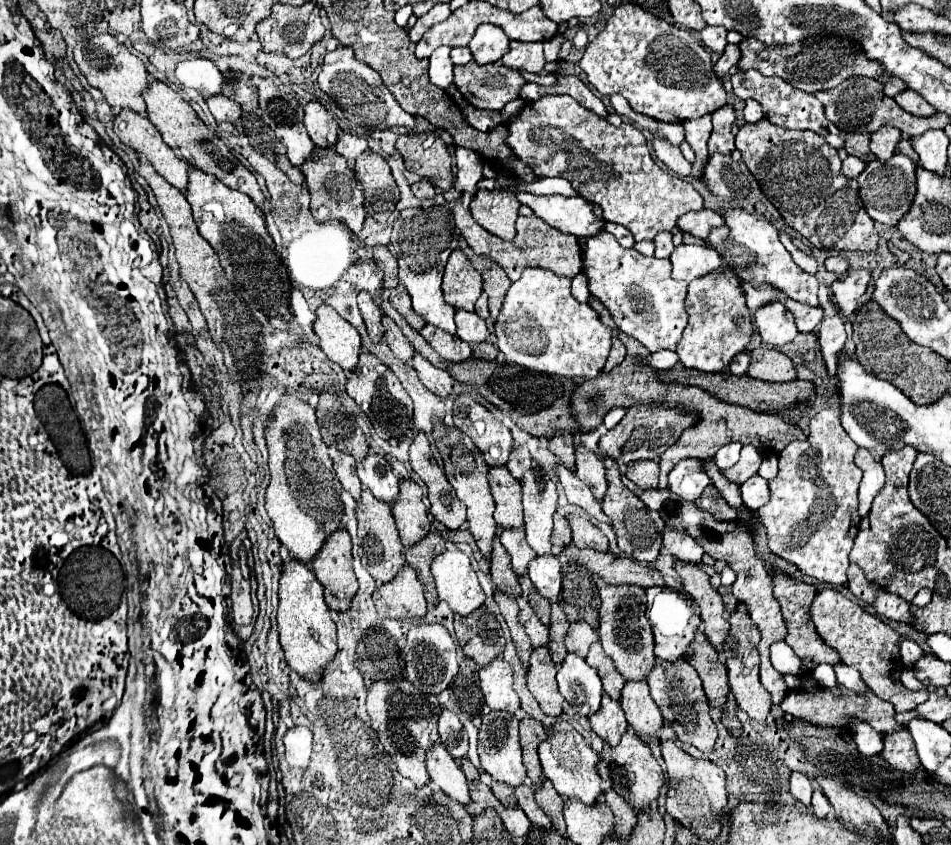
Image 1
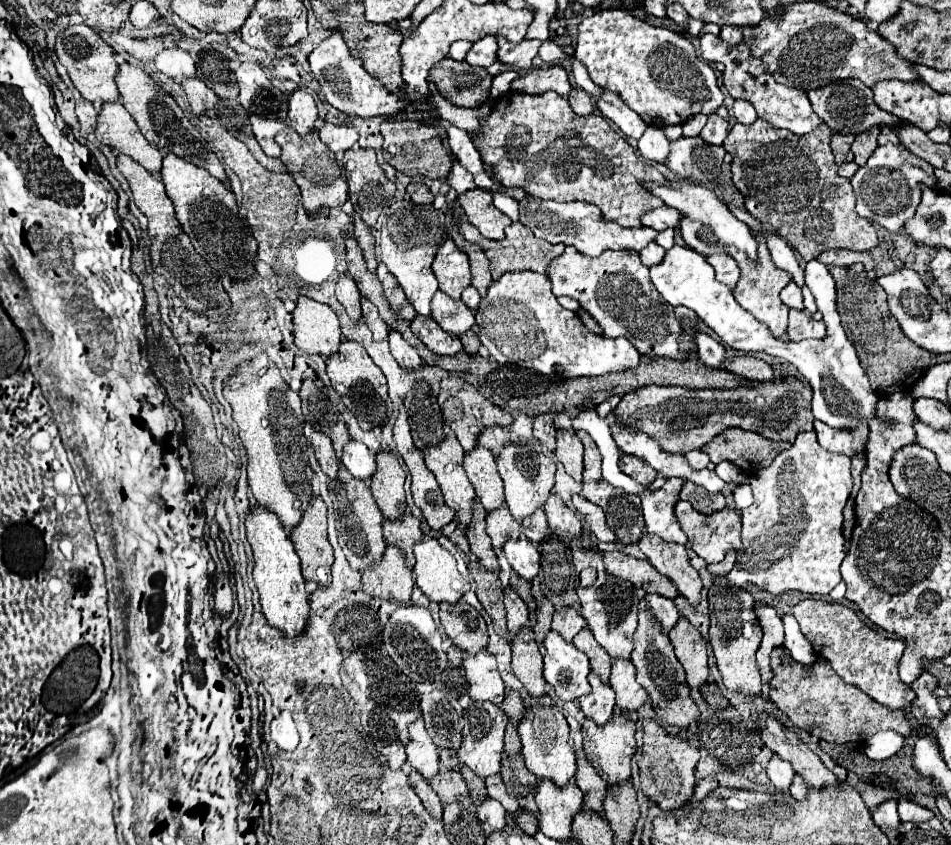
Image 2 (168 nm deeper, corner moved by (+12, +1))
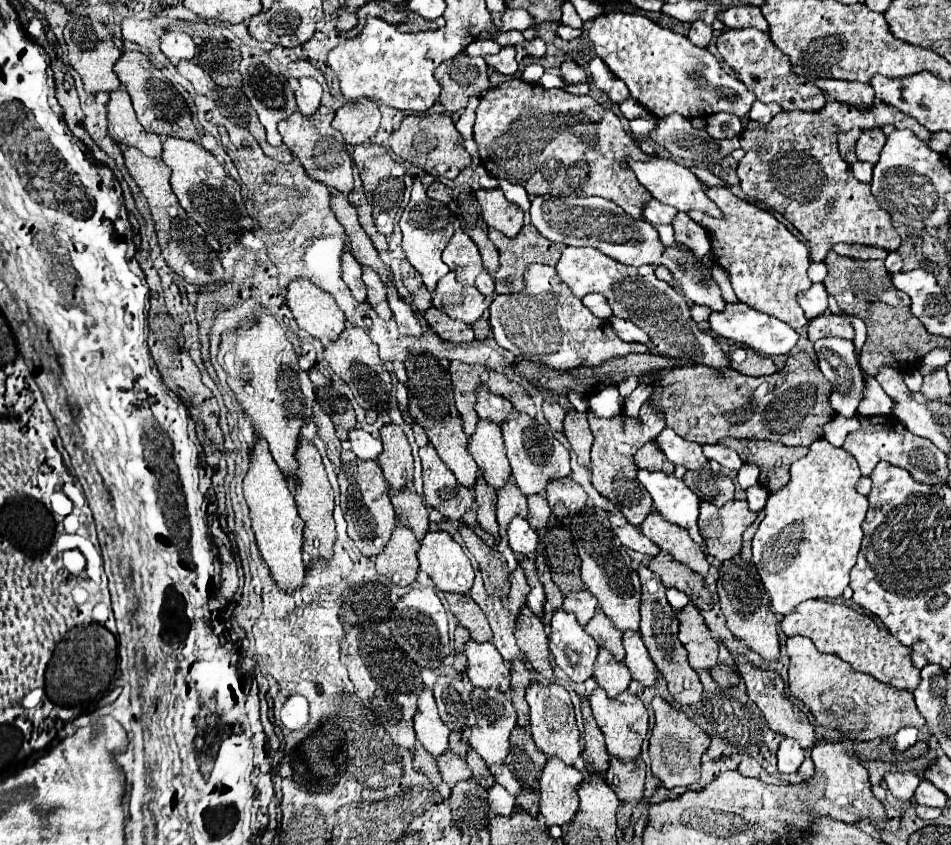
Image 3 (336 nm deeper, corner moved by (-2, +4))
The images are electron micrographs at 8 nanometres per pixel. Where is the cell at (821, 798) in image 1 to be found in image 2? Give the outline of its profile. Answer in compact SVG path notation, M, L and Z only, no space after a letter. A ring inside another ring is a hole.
M795 775L793 777L793 783L791 783L791 787L789 787L789 791L791 791L791 795L797 799L797 801L801 801L801 799L805 799L805 793L807 793L807 783L803 781L803 777L801 775Z

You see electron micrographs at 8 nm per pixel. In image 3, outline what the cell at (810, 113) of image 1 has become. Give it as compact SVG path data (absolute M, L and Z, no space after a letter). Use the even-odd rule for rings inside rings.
M745 28L745 30L723 30L717 38L717 50L723 56L725 64L733 68L739 80L757 96L761 102L777 102L783 110L803 110L803 112L819 112L825 106L825 94L815 86L815 82L803 80L793 74L789 58L771 44L769 34Z

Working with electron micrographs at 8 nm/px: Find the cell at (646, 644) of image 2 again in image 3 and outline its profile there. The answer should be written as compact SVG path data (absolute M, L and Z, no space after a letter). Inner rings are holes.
M647 566L639 568L641 576L641 590L643 590L643 600L641 600L641 638L649 650L651 660L655 662L657 670L663 674L669 694L673 700L681 706L693 706L701 700L701 682L697 672L689 666L687 660L687 650L679 644L677 632L679 632L679 620L675 616L675 610L671 610L671 604L665 598L665 586L661 584L659 576L653 574Z

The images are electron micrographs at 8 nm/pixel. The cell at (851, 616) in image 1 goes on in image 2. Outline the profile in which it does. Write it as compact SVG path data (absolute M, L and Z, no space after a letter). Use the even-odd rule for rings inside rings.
M805 599L793 607L793 615L801 625L803 635L811 643L815 655L827 659L845 683L861 687L869 697L889 709L903 709L913 703L913 689L899 679L897 667L905 643L901 639L885 639L869 629L853 609L841 603L827 603L821 599Z

